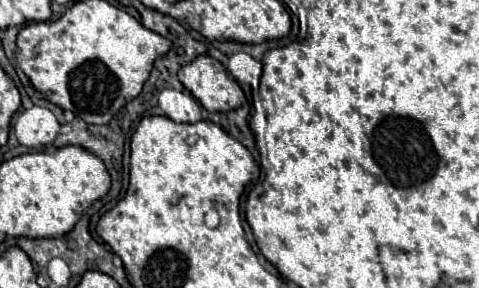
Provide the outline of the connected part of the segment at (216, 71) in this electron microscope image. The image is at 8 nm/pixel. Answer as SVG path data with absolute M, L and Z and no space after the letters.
M205 54L185 64L179 70L179 80L209 112L229 112L245 100L241 86L227 68Z

